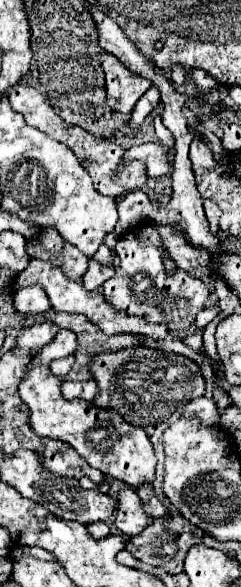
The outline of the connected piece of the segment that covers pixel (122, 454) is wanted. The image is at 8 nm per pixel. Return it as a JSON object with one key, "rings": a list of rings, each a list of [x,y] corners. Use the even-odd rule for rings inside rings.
{"rings":[[[60,330],[48,346],[30,362],[18,392],[20,398],[30,406],[30,424],[38,436],[52,436],[62,442],[68,442],[92,468],[100,470],[102,474],[122,480],[124,484],[136,488],[142,482],[154,480],[154,468],[156,468],[156,456],[152,450],[152,444],[140,426],[128,424],[120,412],[92,406],[90,402],[84,402],[82,398],[76,398],[72,402],[64,400],[60,394],[62,378],[52,374],[50,362],[74,354],[78,348],[76,334],[70,330]]]}

